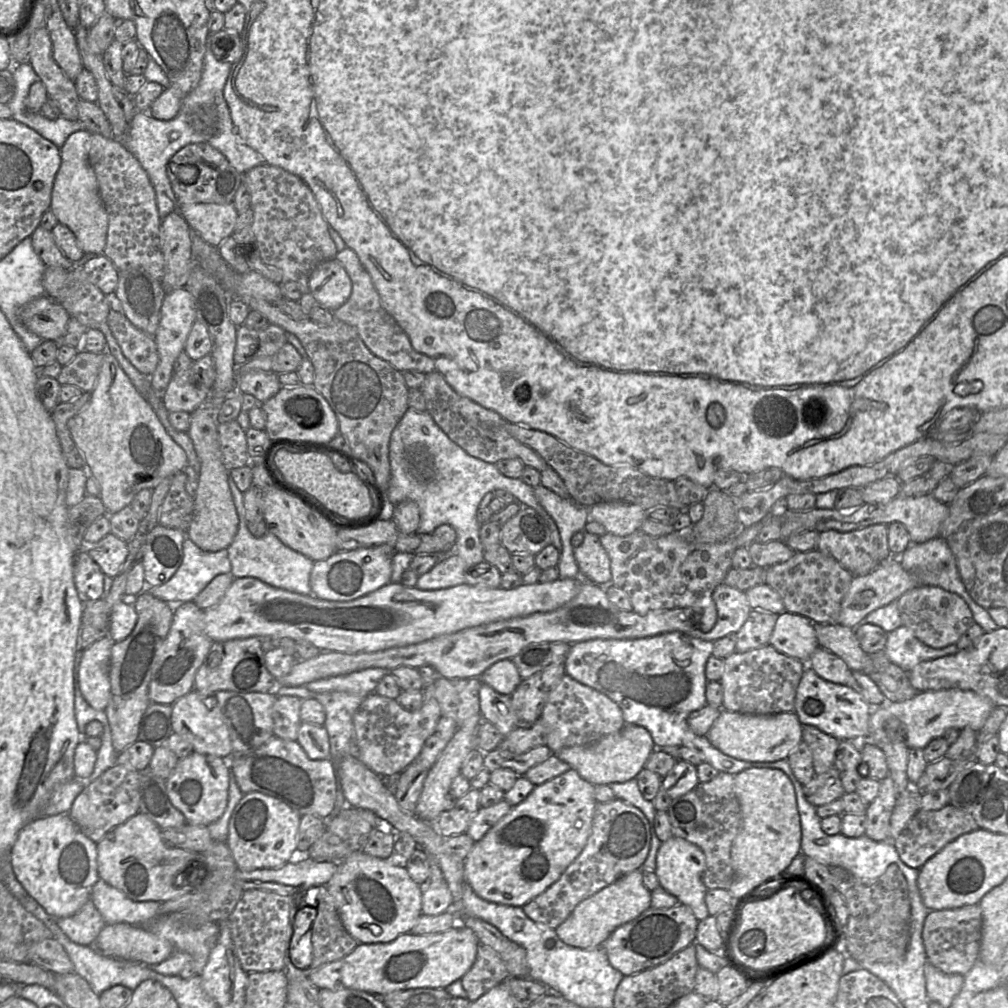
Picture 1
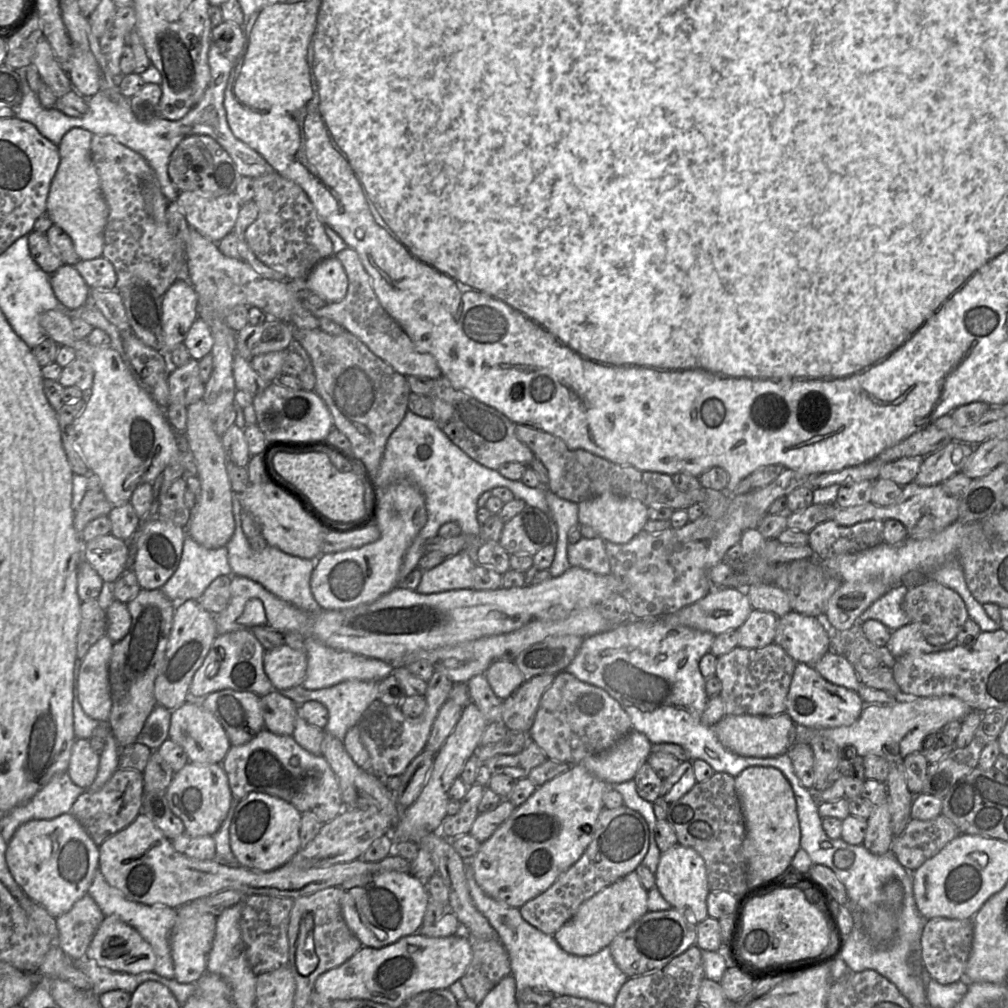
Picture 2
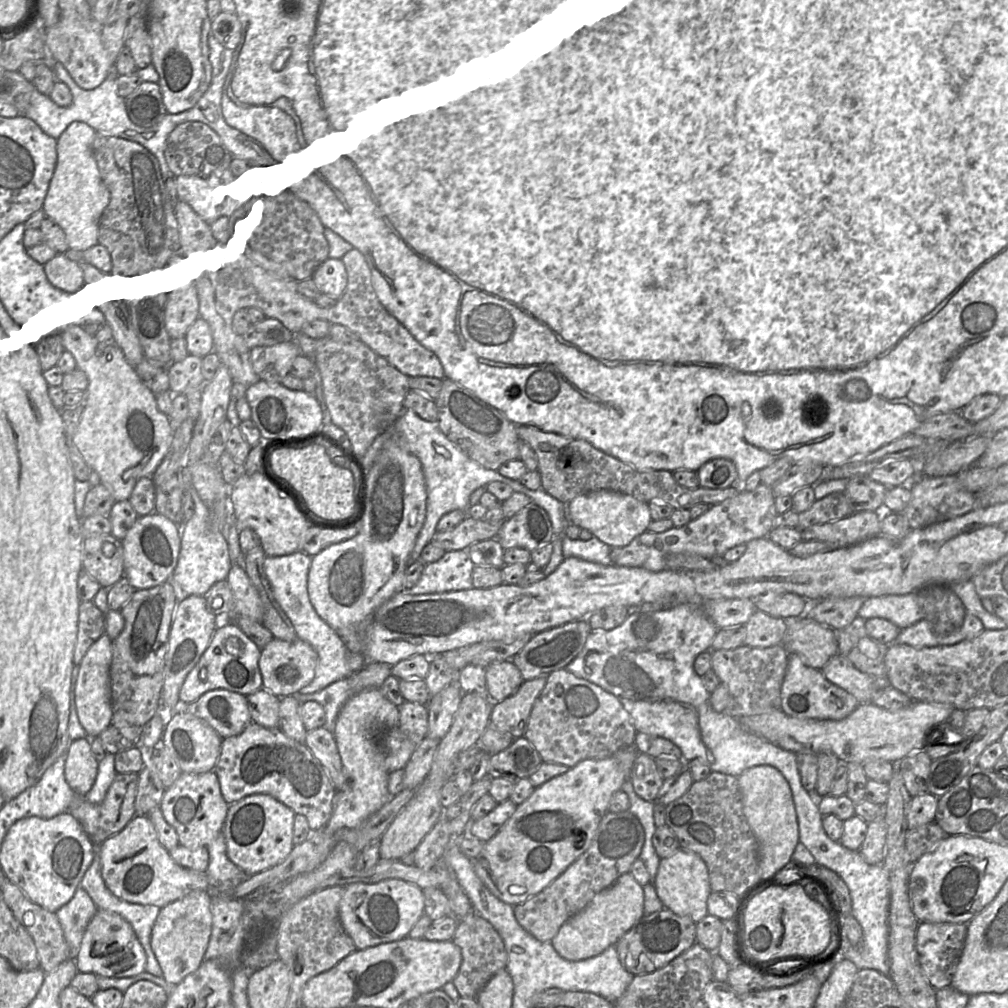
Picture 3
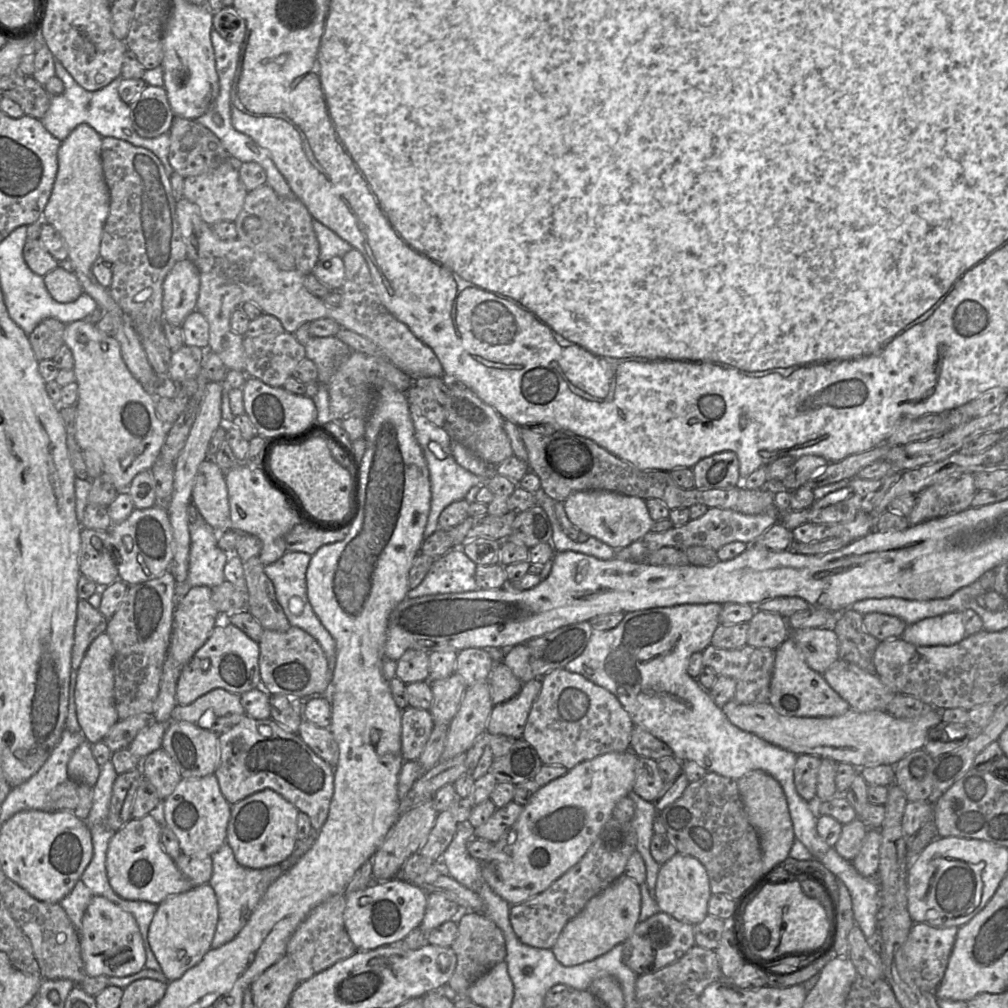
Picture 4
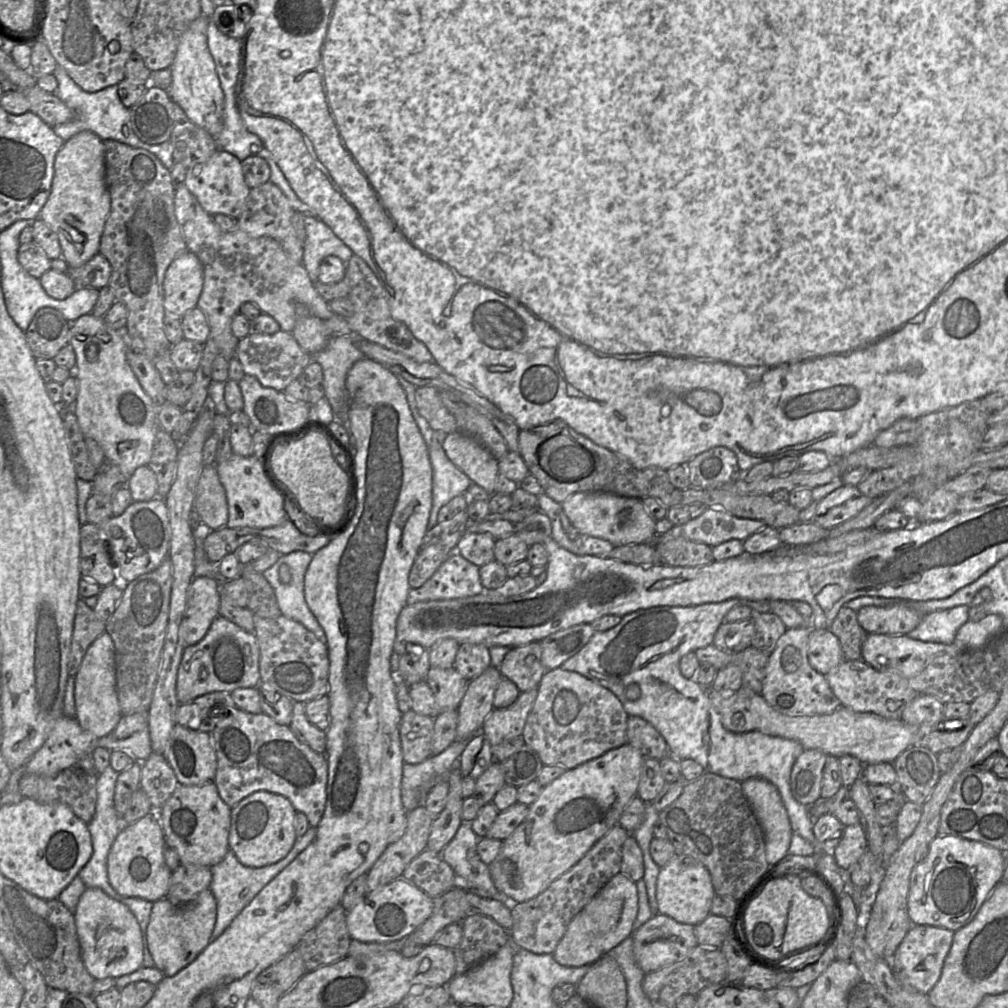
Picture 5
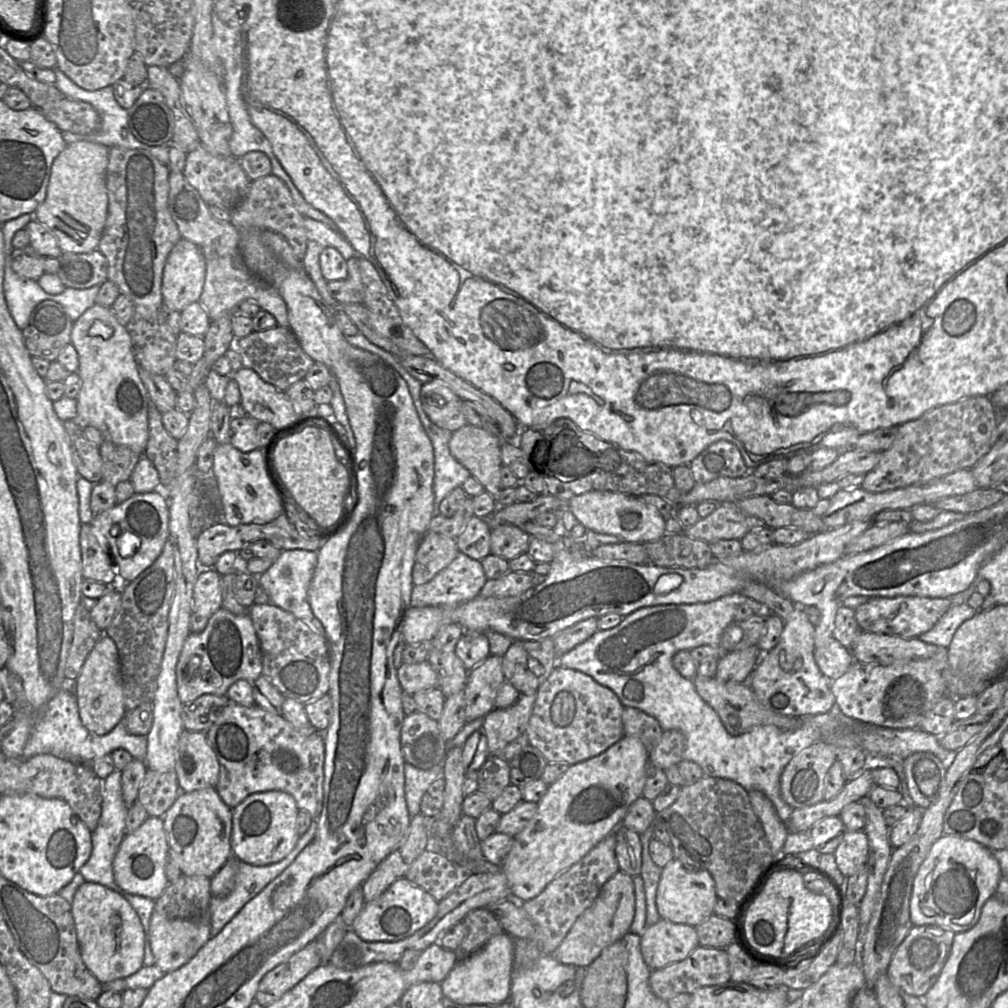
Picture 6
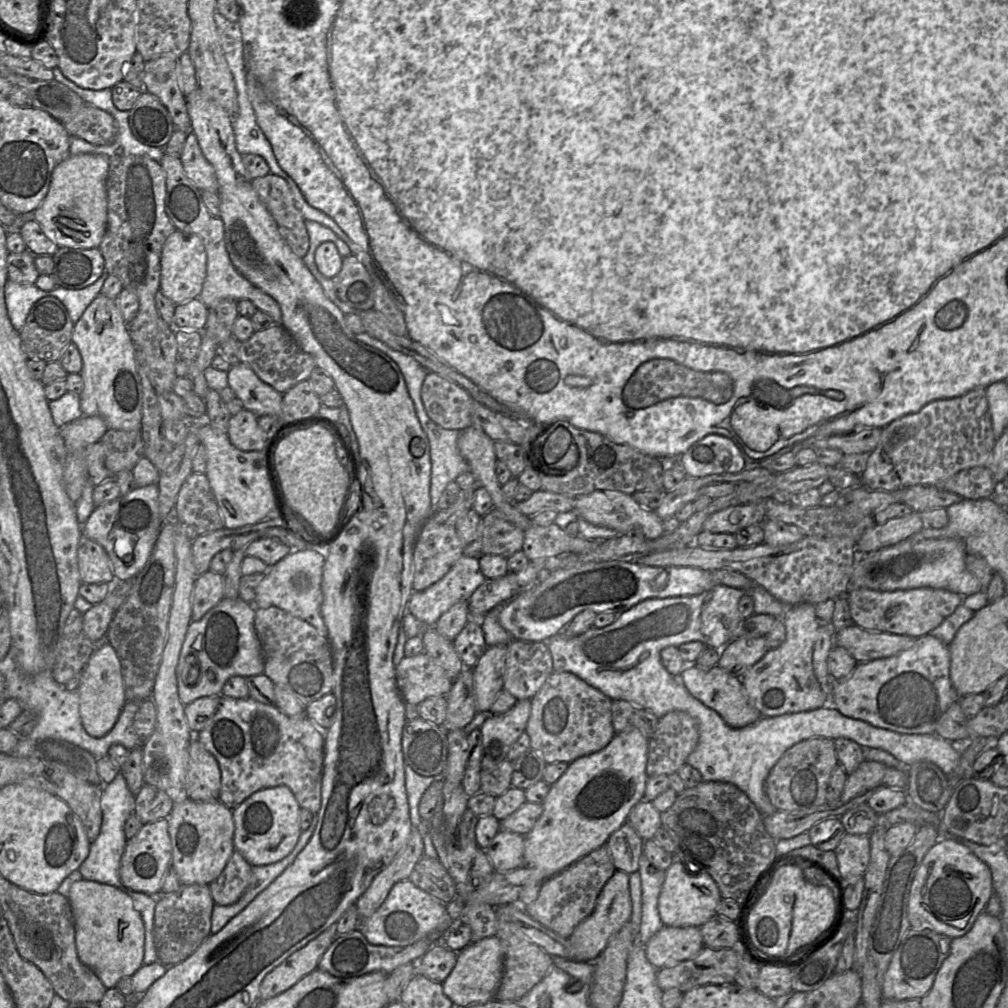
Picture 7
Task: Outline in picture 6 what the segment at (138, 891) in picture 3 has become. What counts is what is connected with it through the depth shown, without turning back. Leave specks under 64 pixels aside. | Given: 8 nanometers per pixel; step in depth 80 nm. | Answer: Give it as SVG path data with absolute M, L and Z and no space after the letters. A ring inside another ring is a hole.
M148 816L132 833L126 833L113 861L115 883L125 892L155 901L166 889L169 846L162 817Z

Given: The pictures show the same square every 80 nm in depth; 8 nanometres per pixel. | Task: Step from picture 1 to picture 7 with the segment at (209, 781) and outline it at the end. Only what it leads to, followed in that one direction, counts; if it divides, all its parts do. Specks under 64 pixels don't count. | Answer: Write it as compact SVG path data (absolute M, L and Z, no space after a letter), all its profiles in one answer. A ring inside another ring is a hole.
M218 799L175 803L168 815L168 834L171 841L171 863L181 885L209 885L224 869L233 853L234 823L232 810Z

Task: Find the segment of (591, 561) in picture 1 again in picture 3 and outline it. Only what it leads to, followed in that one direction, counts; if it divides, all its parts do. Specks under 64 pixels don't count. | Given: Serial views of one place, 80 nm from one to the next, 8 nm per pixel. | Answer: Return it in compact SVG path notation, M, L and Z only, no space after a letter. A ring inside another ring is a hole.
M594 536L589 540L562 538L564 558L577 557L582 560L598 563L604 566L612 564L610 559L611 547Z

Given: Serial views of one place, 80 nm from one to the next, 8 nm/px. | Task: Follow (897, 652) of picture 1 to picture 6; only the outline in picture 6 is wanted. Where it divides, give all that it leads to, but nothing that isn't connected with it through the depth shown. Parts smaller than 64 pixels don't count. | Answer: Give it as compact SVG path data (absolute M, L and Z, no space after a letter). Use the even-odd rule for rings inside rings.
M967 603L952 605L930 630L918 638L925 643L948 647L958 627L976 612Z

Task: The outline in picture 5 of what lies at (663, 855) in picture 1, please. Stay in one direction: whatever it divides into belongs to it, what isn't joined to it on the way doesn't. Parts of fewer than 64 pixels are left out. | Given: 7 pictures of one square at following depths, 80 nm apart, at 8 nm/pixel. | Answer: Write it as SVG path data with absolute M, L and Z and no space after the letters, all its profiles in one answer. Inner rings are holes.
M675 855L660 868L656 885L658 912L679 923L697 925L711 914L711 906L716 893L708 869L700 862L687 856Z

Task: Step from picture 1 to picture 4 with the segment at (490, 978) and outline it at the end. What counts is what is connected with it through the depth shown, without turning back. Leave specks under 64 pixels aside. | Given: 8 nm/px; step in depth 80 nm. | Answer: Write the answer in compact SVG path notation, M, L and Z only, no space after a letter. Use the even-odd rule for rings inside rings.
M461 912L456 918L458 934L451 948L457 957L455 971L448 985L459 996L465 996L469 987L496 964L505 960L505 939L500 928L482 913Z

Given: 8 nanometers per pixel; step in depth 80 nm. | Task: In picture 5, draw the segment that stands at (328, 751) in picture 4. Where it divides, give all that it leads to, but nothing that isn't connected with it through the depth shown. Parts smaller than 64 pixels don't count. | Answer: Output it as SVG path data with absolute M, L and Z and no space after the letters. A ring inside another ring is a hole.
M294 702L290 728L295 736L314 751L326 755L326 731L312 724L305 713L306 702Z

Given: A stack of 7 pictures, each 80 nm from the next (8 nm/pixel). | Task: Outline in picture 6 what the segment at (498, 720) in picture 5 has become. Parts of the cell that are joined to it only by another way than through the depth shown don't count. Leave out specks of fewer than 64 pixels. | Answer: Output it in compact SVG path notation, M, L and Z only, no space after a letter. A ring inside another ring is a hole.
M536 694L520 695L508 708L494 708L484 717L482 730L487 738L489 757L502 759L505 747L523 734L532 713Z

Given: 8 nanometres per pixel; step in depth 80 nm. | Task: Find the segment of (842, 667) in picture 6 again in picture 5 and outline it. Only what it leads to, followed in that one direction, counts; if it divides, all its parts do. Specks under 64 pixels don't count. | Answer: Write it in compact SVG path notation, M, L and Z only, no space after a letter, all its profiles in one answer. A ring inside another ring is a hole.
M830 628L811 630L808 660L817 672L825 676L845 660L839 639Z

